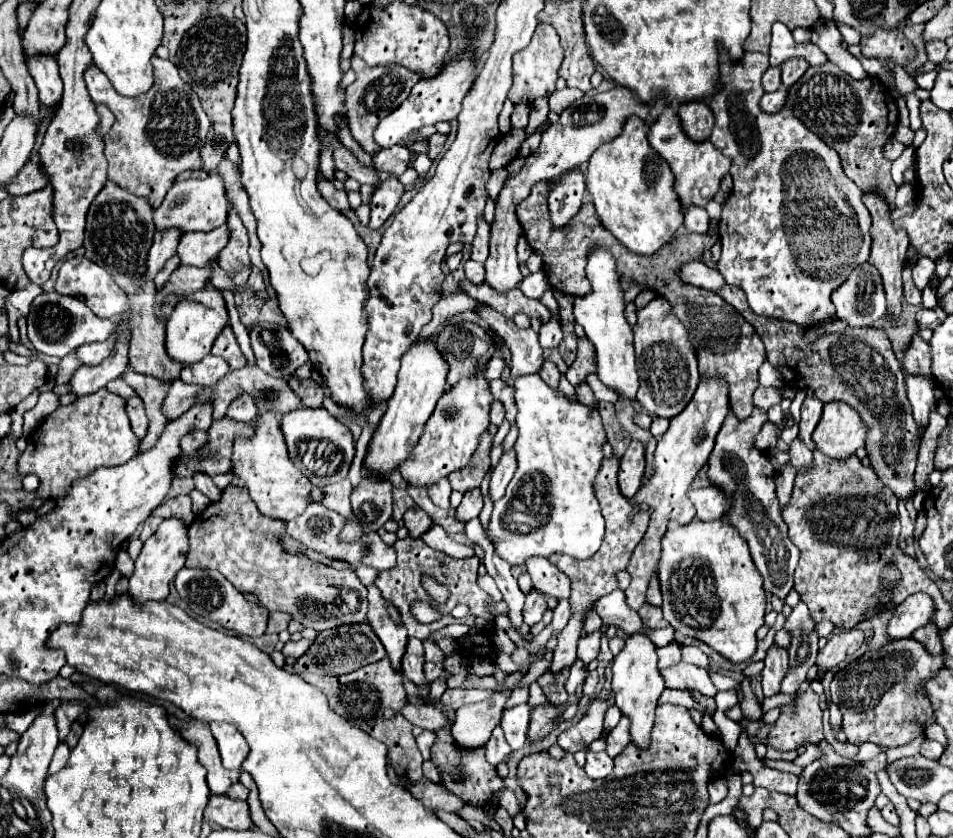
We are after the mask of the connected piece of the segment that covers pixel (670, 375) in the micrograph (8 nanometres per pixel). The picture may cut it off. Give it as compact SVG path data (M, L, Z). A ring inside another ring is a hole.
M654 299L644 309L638 311L638 321L634 325L634 349L636 349L636 367L640 373L638 403L652 415L672 419L692 401L694 391L700 383L694 347L688 339L688 331L680 319L672 313L668 301Z

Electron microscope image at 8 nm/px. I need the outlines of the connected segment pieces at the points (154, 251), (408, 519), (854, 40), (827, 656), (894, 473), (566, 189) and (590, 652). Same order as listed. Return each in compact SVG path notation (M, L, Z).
M164 229L164 233L156 231L154 245L148 253L148 273L146 273L146 277L156 277L156 273L164 267L164 263L176 253L180 237L182 237L180 229Z
M408 509L404 515L404 525L410 531L410 537L420 537L424 531L430 529L432 519L424 509Z
M838 23L838 31L842 33L842 37L844 37L844 41L846 41L848 45L858 45L858 43L860 43L860 35L858 35L858 31L854 31L850 25Z
M858 629L842 631L838 635L832 635L824 649L818 651L818 681L822 681L824 673L828 673L832 667L836 667L846 655L854 655L854 651L864 643L864 633Z
M724 285L724 289L718 289L716 293L728 301L762 337L768 361L786 377L786 387L808 387L824 403L844 401L860 413L868 429L866 453L870 457L872 469L900 501L908 501L916 493L914 471L922 433L920 425L916 425L912 417L912 407L908 405L906 397L904 373L892 351L892 343L886 331L874 327L850 327L842 333L824 335L816 343L806 343L804 333L808 329L752 313L742 289Z
M572 169L564 175L556 189L548 195L548 209L554 227L564 227L580 209L582 197L586 191L584 175L578 169Z
M602 625L598 631L588 633L588 635L584 635L584 637L578 641L578 659L584 661L586 672L588 672L588 663L598 657L600 639L602 639L602 635L604 635L606 631L608 631L608 625Z

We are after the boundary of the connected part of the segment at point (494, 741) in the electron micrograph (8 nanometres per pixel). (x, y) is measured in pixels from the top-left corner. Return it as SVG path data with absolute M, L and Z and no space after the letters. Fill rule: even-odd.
M496 727L490 735L490 741L486 745L486 759L492 763L492 765L500 765L500 763L506 763L506 757L512 755L514 751L510 749L510 745L504 741L504 735L502 735L502 729Z

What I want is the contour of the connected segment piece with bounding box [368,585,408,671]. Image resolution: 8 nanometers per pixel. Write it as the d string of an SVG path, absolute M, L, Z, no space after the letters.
M376 585L368 587L368 621L372 631L378 635L386 649L386 657L392 661L392 669L400 671L400 657L404 657L404 645L408 643L408 633L404 629L404 623L400 619L400 613L384 601Z

